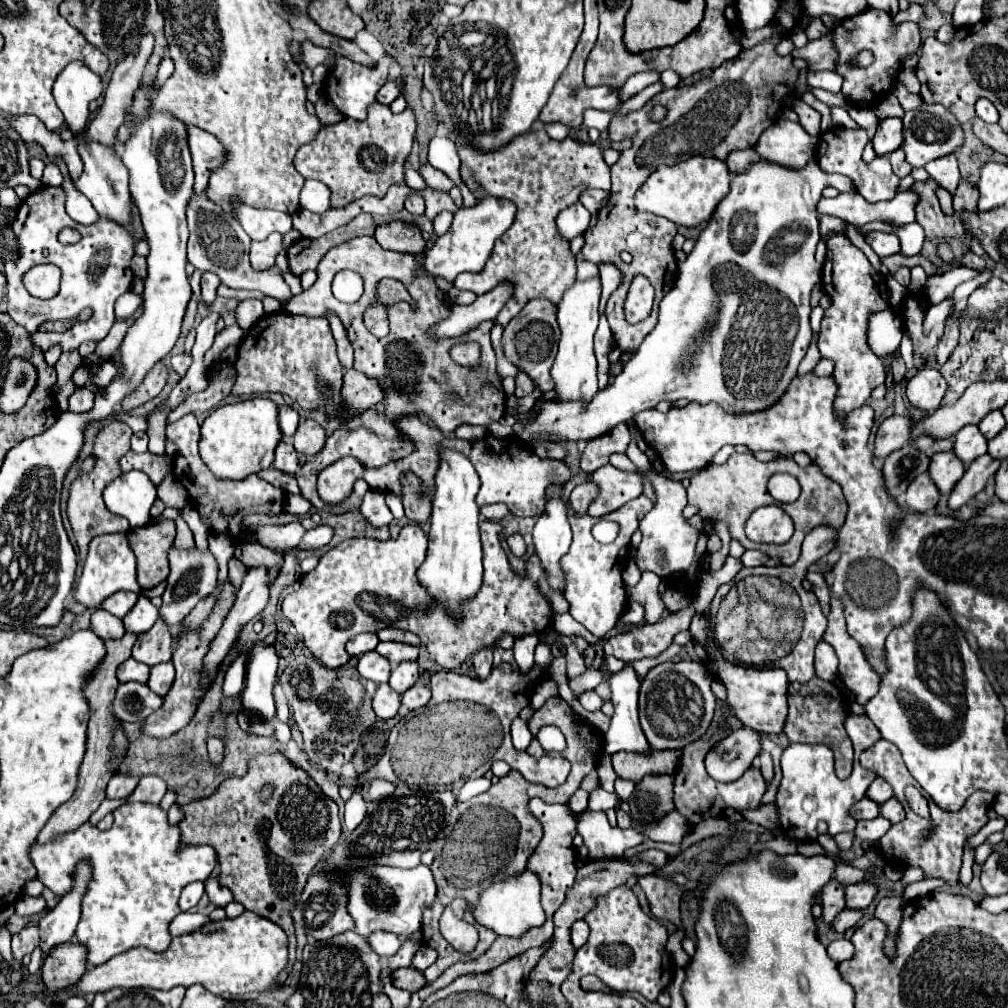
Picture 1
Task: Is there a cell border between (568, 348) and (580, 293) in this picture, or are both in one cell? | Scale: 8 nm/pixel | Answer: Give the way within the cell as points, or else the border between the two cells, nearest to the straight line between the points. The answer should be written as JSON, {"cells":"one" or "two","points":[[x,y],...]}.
{"cells":"one","points":[[581,321]]}

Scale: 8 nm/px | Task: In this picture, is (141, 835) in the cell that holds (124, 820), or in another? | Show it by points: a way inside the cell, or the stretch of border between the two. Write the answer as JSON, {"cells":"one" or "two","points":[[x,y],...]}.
{"cells":"one","points":[[137,824]]}

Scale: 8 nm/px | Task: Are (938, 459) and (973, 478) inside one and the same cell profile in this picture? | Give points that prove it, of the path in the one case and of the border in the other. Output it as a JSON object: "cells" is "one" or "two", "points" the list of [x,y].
{"cells":"two","points":[[946,497],[950,495],[950,493],[953,491],[953,488],[955,487],[955,484],[957,484],[957,482],[963,477],[966,467]]}

